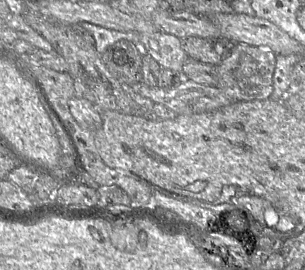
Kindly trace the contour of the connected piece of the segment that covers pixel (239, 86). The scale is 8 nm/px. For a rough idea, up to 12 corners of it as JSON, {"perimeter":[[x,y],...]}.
{"perimeter":[[234,43],[217,86],[234,101],[269,99],[276,54]]}

